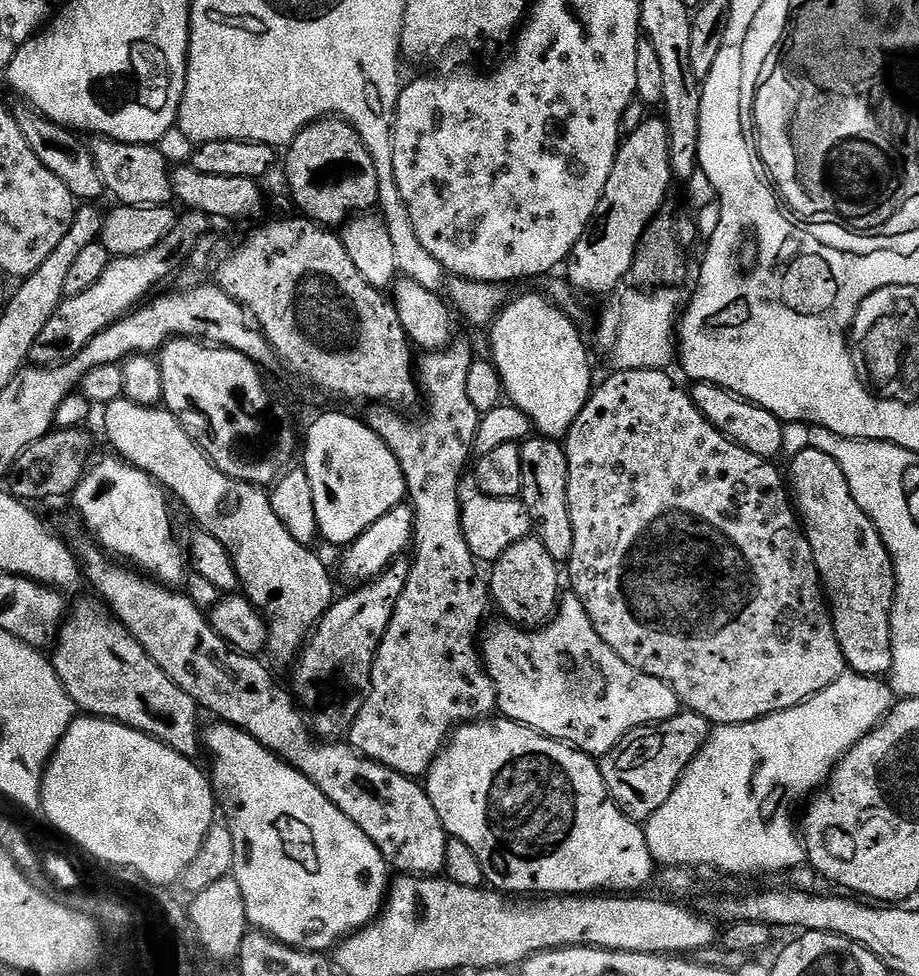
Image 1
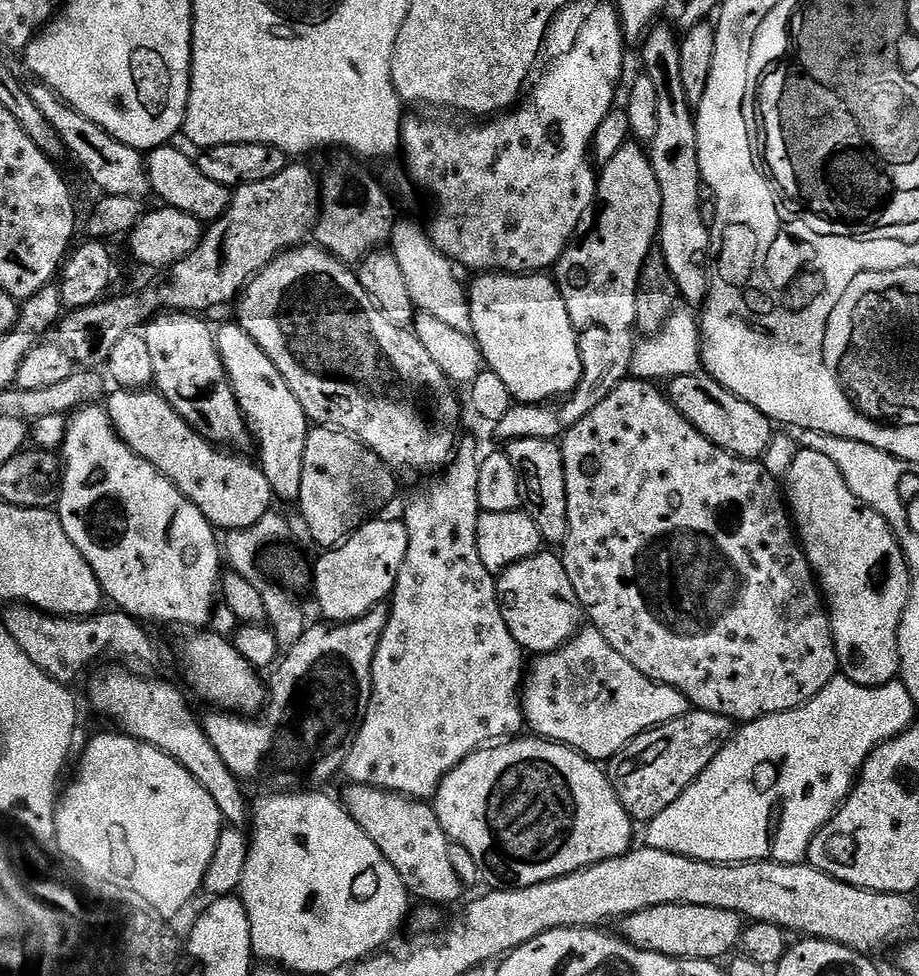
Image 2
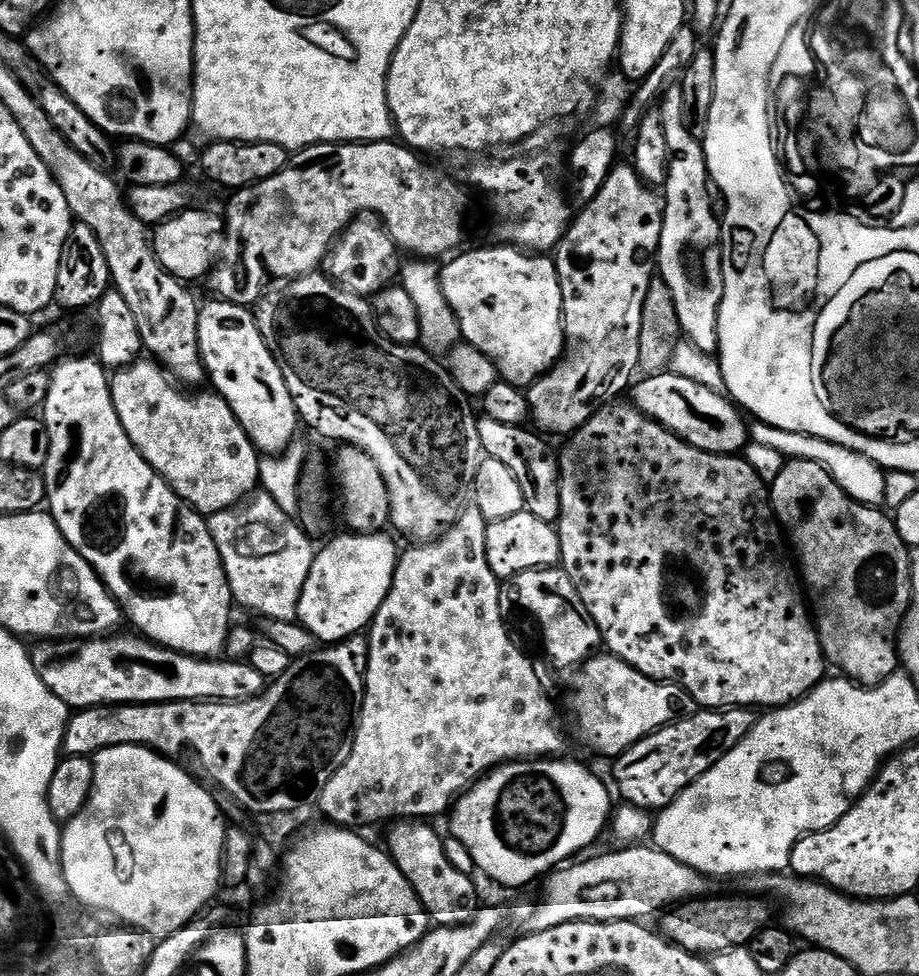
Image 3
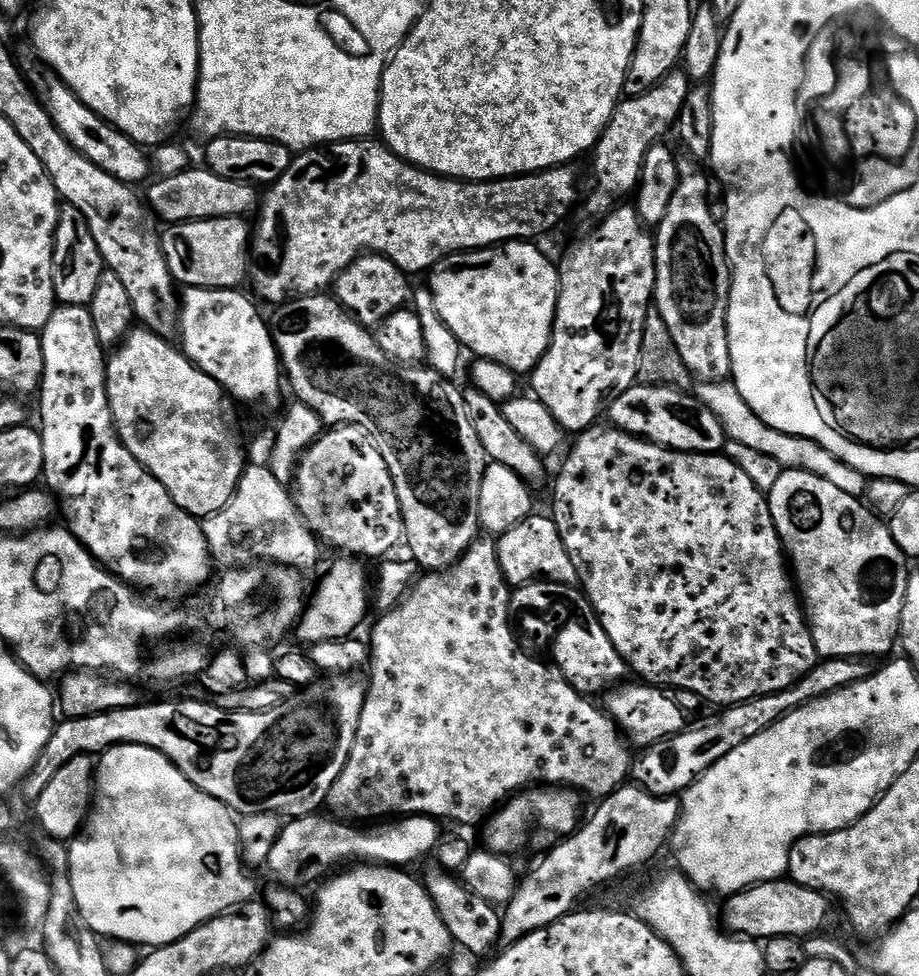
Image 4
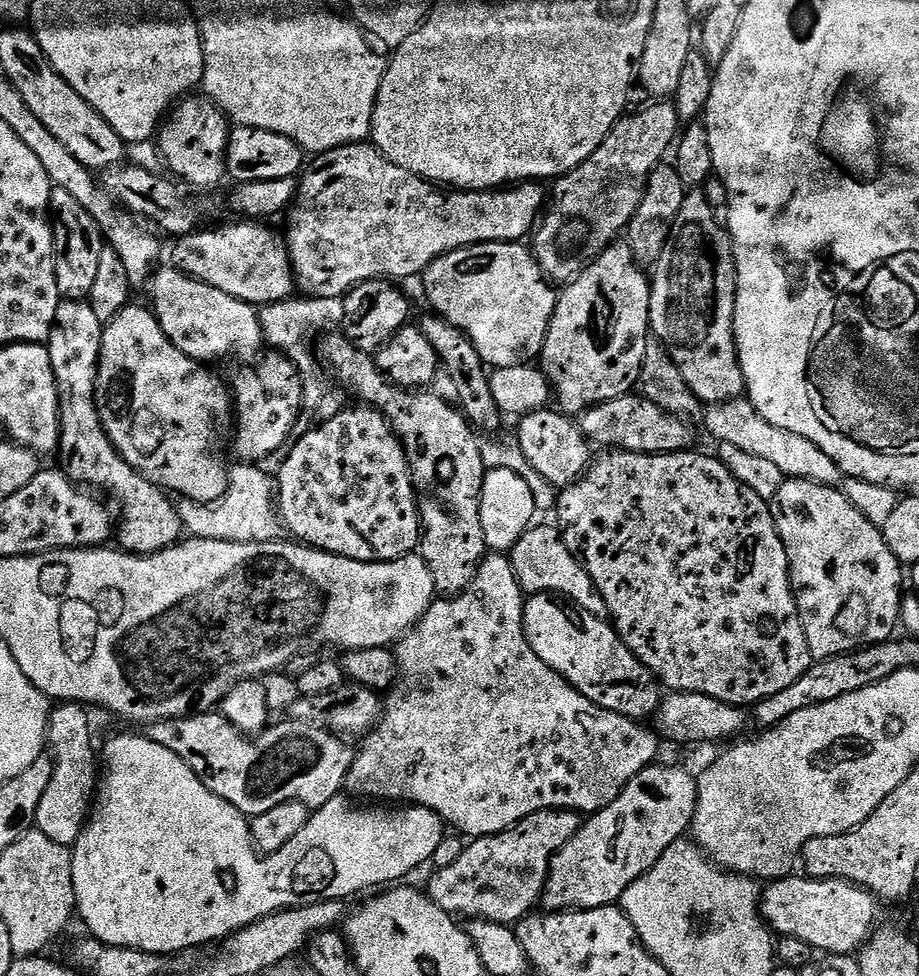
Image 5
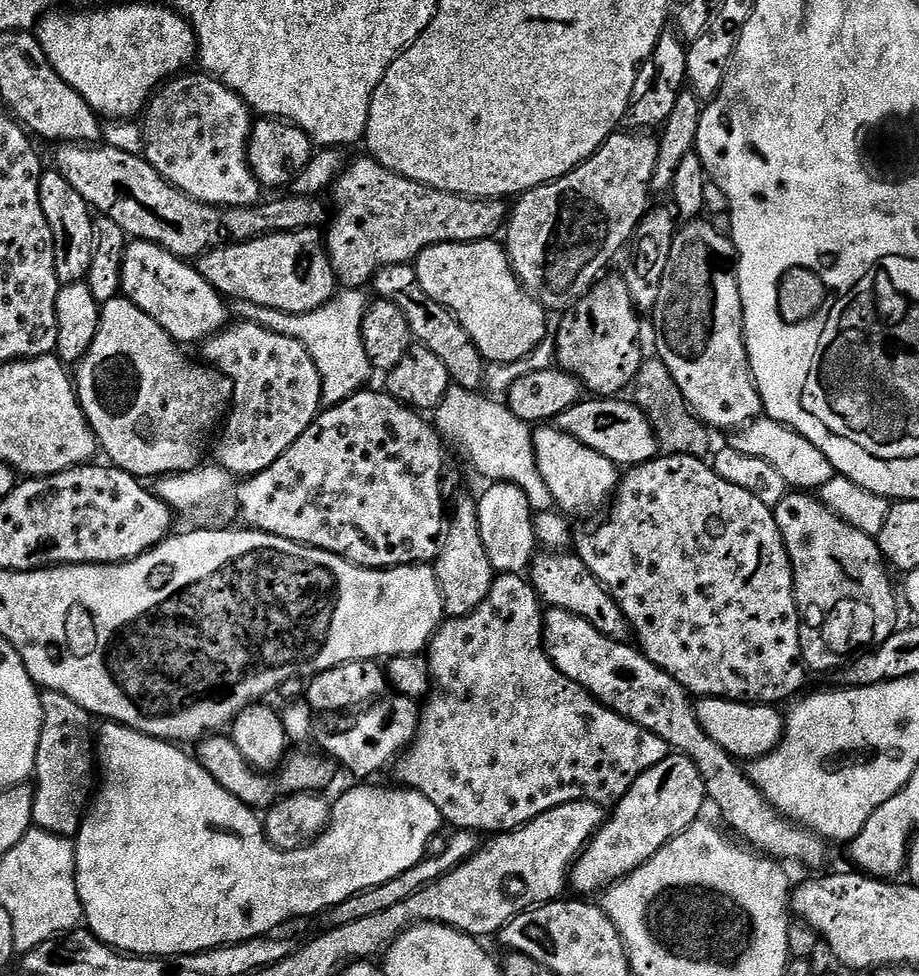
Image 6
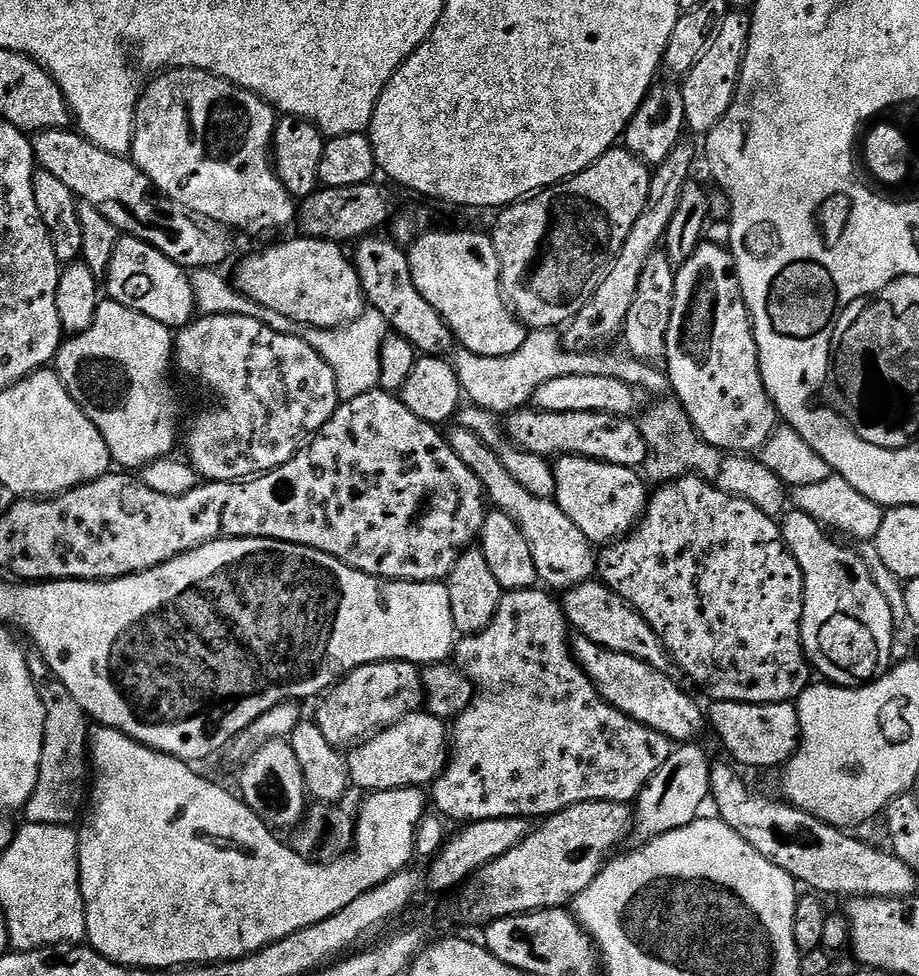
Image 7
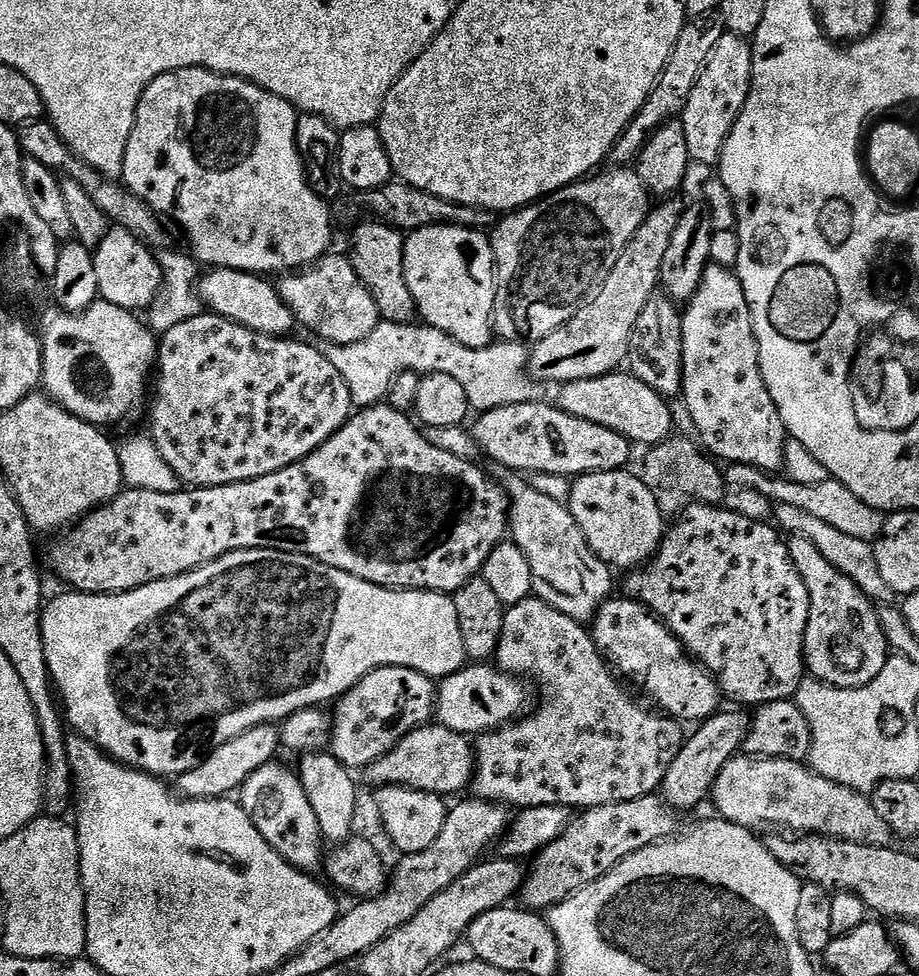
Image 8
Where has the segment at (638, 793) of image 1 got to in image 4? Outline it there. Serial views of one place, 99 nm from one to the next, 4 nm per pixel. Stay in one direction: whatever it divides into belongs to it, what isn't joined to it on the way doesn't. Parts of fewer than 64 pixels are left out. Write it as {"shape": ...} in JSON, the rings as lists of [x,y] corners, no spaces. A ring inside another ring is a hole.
{"shape":[[[834,656],[821,659],[801,680],[794,682],[794,686],[778,690],[769,696],[756,696],[744,704],[725,707],[721,711],[724,713],[717,720],[712,720],[709,724],[689,726],[677,736],[668,736],[643,749],[632,765],[631,779],[653,796],[675,797],[683,793],[684,789],[691,786],[706,770],[710,770],[714,762],[730,754],[734,746],[742,746],[742,742],[754,738],[754,734],[762,734],[762,730],[774,726],[774,722],[786,718],[786,714],[870,678],[874,671],[872,664],[871,659],[862,656]]]}

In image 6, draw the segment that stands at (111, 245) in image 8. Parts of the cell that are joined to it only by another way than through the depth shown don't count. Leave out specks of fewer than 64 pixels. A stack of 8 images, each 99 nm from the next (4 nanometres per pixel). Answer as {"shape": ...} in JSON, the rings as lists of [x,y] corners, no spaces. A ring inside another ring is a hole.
{"shape":[[[132,240],[125,250],[120,290],[123,299],[134,302],[138,310],[150,314],[166,334],[184,346],[195,340],[207,340],[230,320],[228,308],[224,305],[227,304],[225,297],[210,286],[206,278],[202,278],[199,267],[145,240]]]}

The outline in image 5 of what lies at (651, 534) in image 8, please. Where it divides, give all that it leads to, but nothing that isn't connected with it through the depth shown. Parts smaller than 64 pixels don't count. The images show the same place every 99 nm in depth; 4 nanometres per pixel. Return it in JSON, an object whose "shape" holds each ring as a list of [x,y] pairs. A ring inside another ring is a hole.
{"shape":[[[547,407],[519,417],[517,424],[520,425],[514,432],[514,438],[522,446],[526,462],[530,462],[530,466],[534,466],[534,470],[538,470],[538,474],[542,474],[542,478],[546,478],[546,482],[550,482],[558,490],[567,488],[588,471],[590,442],[573,417]]]}

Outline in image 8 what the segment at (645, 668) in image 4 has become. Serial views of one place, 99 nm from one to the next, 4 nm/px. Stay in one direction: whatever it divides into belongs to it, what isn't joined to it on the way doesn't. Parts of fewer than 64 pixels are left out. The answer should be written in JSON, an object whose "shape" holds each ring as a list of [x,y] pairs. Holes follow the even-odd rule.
{"shape":[[[692,502],[688,509],[680,516],[680,521],[676,525],[667,529],[664,539],[661,541],[660,549],[656,556],[649,561],[648,565],[641,566],[627,573],[628,581],[624,588],[629,597],[645,604],[655,616],[659,616],[664,621],[664,625],[684,643],[688,649],[689,656],[694,660],[699,660],[717,684],[725,697],[737,700],[737,705],[759,706],[762,704],[773,704],[779,700],[791,700],[795,697],[796,691],[800,688],[800,683],[806,679],[806,661],[804,658],[804,635],[806,626],[810,618],[810,594],[800,571],[794,566],[794,562],[788,553],[788,545],[785,537],[771,523],[762,521],[752,521],[743,517],[742,514],[734,513],[730,509],[717,506],[712,502]]]}

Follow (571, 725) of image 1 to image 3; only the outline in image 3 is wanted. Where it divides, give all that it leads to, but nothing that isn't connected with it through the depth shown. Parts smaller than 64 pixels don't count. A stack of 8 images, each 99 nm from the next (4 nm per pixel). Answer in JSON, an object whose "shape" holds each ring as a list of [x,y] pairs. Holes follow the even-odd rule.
{"shape":[[[593,654],[575,669],[572,693],[568,704],[576,719],[576,728],[588,748],[600,756],[621,756],[651,732],[673,723],[678,714],[687,718],[697,711],[698,705],[692,696],[677,684],[652,680],[646,674],[631,668],[611,654]],[[680,712],[680,713],[676,713]]]}

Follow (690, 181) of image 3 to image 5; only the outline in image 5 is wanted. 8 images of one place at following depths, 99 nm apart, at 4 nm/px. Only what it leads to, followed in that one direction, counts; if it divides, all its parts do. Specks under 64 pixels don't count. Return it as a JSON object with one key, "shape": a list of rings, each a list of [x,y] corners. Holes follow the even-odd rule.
{"shape":[[[703,191],[685,195],[650,283],[651,335],[674,358],[686,386],[708,406],[743,397],[746,389],[734,334],[736,255],[732,253],[732,237],[714,222],[714,208]]]}

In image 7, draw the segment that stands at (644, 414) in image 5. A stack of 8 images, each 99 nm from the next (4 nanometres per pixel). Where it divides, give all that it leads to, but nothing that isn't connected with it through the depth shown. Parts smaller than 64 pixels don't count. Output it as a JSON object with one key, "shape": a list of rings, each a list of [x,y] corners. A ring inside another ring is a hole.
{"shape":[[[528,406],[506,416],[506,436],[524,452],[545,458],[585,456],[614,466],[639,469],[646,462],[648,447],[635,419],[605,412],[537,412]]]}

